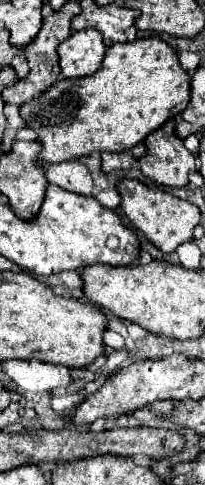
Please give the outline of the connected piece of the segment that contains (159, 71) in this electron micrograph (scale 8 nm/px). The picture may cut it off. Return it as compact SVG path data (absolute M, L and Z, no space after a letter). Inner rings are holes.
M159 37L137 39L133 43L115 43L107 49L105 59L93 75L79 79L59 79L47 91L23 103L21 117L31 127L43 151L39 165L55 165L71 159L81 159L93 151L127 151L141 143L151 131L159 129L167 119L179 115L189 103L189 75L181 69L177 51L173 51Z

